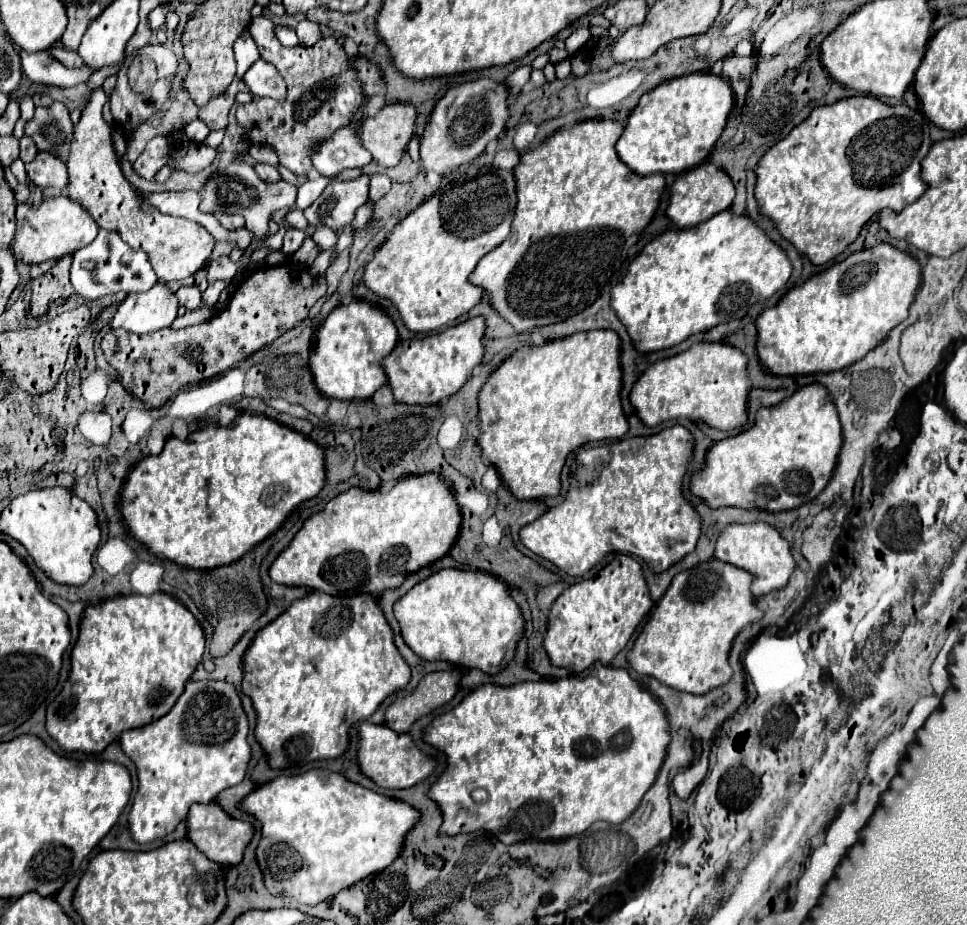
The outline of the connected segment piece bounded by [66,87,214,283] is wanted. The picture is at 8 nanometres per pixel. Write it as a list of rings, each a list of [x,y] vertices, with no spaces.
[[[102,87],[90,91],[90,99],[82,109],[80,121],[74,125],[70,157],[68,157],[68,191],[66,197],[76,199],[88,209],[102,229],[118,231],[123,241],[136,250],[146,251],[160,281],[182,281],[202,269],[214,249],[212,235],[200,223],[184,217],[164,215],[154,207],[144,207],[134,197],[134,187],[124,179],[114,147],[112,125],[104,121],[102,107],[106,103]]]

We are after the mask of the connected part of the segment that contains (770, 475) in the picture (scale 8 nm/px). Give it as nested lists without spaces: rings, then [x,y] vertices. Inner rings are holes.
[[[806,385],[776,407],[764,411],[758,409],[754,425],[734,437],[714,443],[706,453],[704,467],[692,475],[690,493],[704,499],[708,507],[738,507],[738,509],[760,509],[760,511],[792,511],[812,499],[828,485],[836,467],[838,451],[842,445],[842,427],[838,411],[830,399],[830,393],[822,385]]]

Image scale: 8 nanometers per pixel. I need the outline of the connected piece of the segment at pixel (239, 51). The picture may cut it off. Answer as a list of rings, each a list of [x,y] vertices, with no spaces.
[[[244,31],[240,35],[240,39],[236,39],[234,53],[236,53],[236,63],[238,63],[236,77],[242,77],[252,67],[252,63],[260,57],[258,47],[256,47],[256,43],[254,43],[254,39],[252,39],[252,35],[248,31]]]

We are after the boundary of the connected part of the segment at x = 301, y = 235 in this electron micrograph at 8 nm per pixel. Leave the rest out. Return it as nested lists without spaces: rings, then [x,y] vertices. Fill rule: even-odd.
[[[288,229],[286,235],[284,235],[284,247],[282,247],[282,253],[294,253],[300,249],[302,241],[308,237],[310,233],[308,231],[300,231],[300,229]]]

